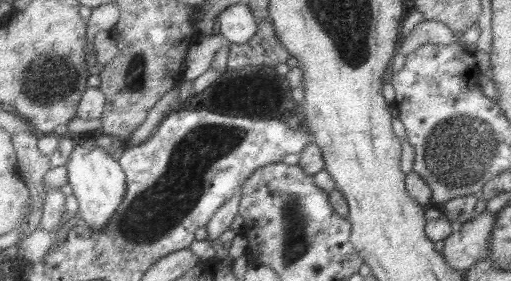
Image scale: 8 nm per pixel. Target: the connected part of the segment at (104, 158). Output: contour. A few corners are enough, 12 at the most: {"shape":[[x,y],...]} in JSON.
{"shape":[[94,139],[66,163],[81,221],[104,231],[127,174]]}

